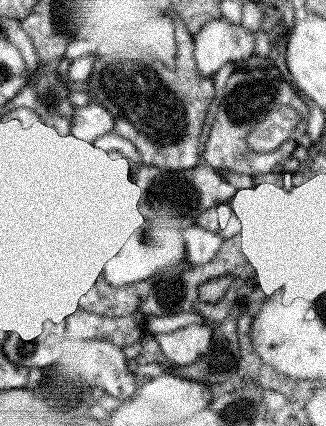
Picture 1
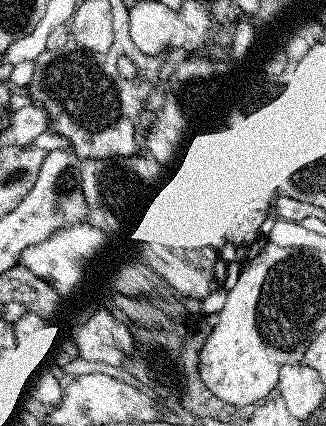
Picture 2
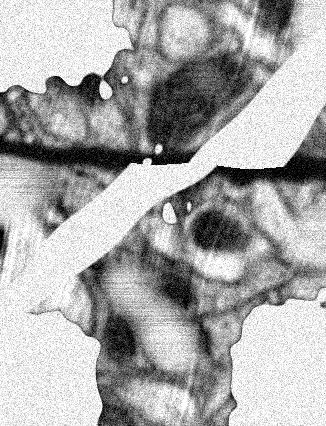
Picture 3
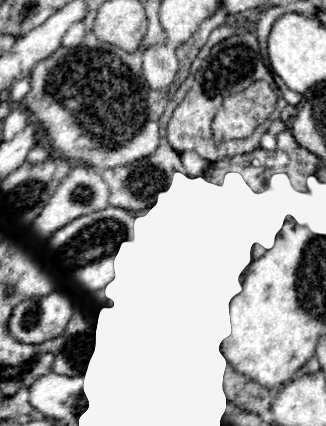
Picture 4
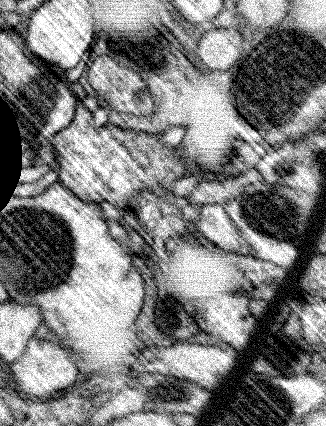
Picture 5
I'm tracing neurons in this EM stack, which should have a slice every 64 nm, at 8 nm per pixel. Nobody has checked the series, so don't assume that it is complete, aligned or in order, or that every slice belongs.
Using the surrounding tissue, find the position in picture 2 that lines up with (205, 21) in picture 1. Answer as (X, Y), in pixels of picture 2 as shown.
(141, 5)

